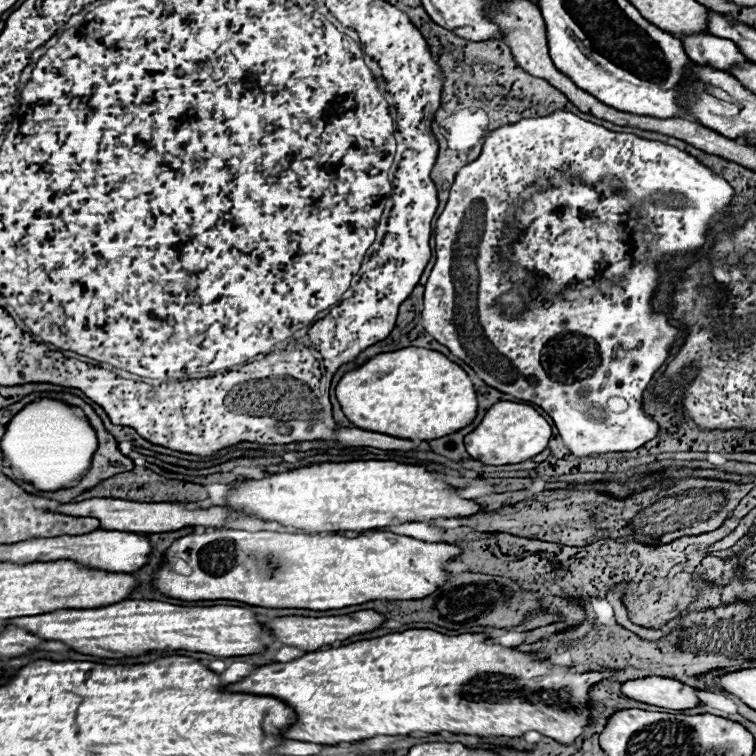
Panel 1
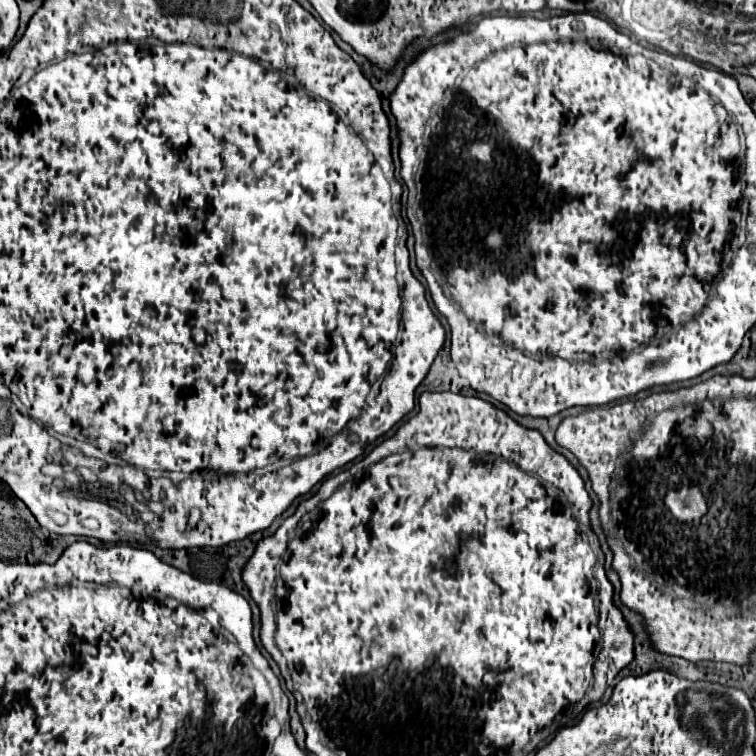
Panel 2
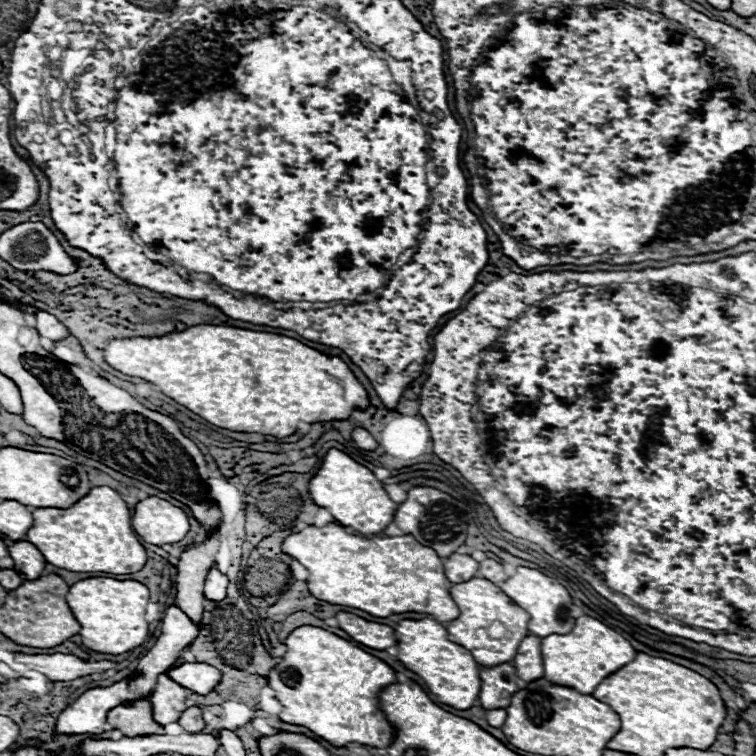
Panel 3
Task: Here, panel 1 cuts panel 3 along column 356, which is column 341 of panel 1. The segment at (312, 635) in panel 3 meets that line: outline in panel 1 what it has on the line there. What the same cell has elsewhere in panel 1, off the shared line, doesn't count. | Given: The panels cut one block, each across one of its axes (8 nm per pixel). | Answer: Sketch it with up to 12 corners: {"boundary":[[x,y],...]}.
{"boundary":[[406,630],[256,668],[228,692],[288,740],[534,730],[574,744],[578,672],[486,634]]}

